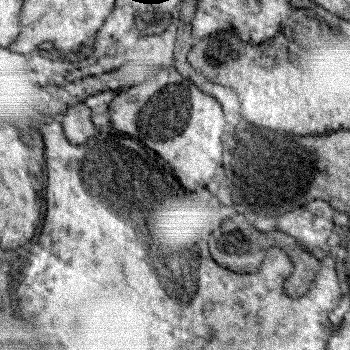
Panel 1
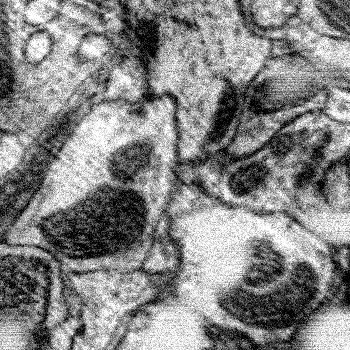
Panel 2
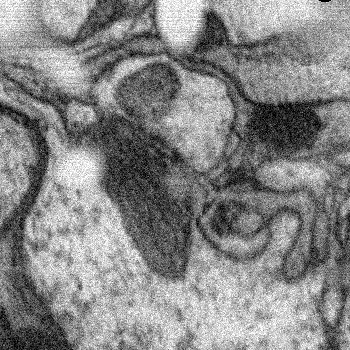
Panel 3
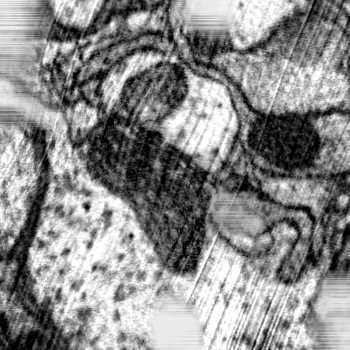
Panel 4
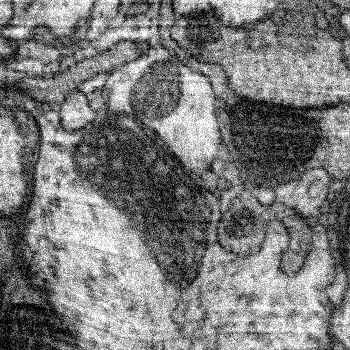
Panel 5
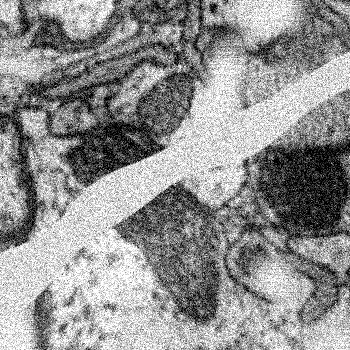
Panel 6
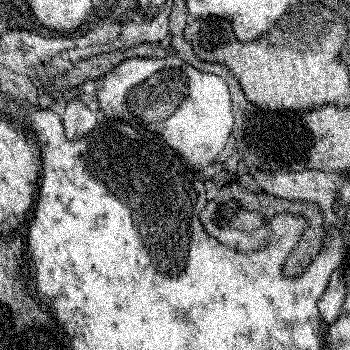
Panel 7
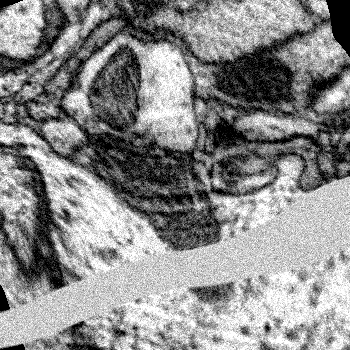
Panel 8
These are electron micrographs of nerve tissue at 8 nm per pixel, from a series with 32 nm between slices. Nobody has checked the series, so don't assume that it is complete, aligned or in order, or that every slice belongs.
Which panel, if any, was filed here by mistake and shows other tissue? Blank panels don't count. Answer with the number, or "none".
2

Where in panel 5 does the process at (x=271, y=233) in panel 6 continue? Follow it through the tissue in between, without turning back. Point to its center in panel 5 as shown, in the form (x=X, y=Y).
(x=266, y=196)

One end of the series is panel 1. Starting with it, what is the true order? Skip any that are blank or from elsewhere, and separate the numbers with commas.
1, 5, 6, 7, 4, 3, 8

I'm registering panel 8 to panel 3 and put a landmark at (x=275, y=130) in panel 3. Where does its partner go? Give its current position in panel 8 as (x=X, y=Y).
(x=241, y=86)

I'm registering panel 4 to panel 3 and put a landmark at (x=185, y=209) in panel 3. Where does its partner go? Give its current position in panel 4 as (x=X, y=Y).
(x=199, y=204)

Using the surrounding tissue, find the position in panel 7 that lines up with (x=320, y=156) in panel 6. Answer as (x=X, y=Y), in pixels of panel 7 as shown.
(x=287, y=114)

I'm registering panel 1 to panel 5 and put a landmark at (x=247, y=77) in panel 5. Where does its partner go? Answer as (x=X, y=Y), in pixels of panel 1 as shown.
(x=258, y=102)

